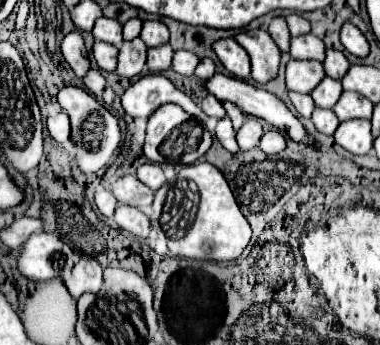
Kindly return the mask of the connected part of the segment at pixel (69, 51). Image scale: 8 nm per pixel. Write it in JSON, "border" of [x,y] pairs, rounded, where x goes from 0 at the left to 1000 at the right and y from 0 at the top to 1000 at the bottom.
{"border":[[[208,90],[182,96],[166,119],[161,119],[161,154],[171,165],[171,177],[187,188],[187,200],[197,206],[203,223],[224,223],[229,206],[239,200],[239,177],[229,171],[229,142],[218,125],[218,107]]]}

